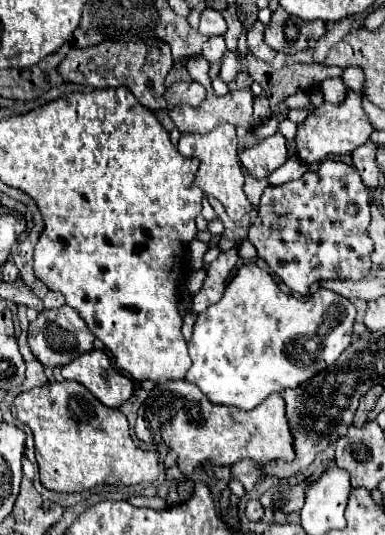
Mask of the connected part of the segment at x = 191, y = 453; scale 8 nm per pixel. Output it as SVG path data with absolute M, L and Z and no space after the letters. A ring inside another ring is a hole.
M185 379L157 383L139 407L135 437L143 443L155 443L155 433L177 453L177 467L185 477L203 463L233 465L241 459L251 459L255 465L265 465L279 457L285 461L293 461L295 457L293 437L285 419L285 401L279 393L269 395L251 411L241 411L237 407L217 407L209 403L209 399ZM155 423L161 423L159 433L155 431Z

